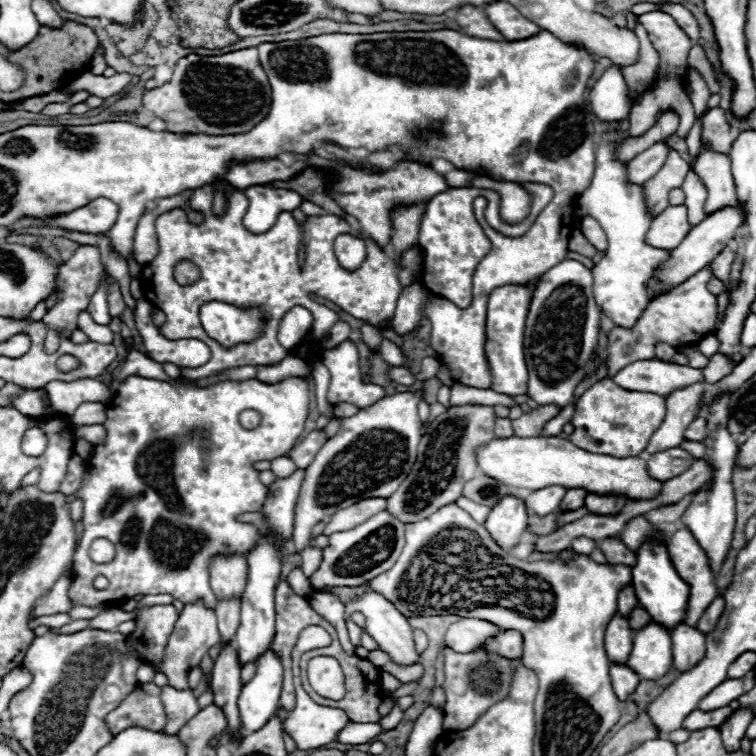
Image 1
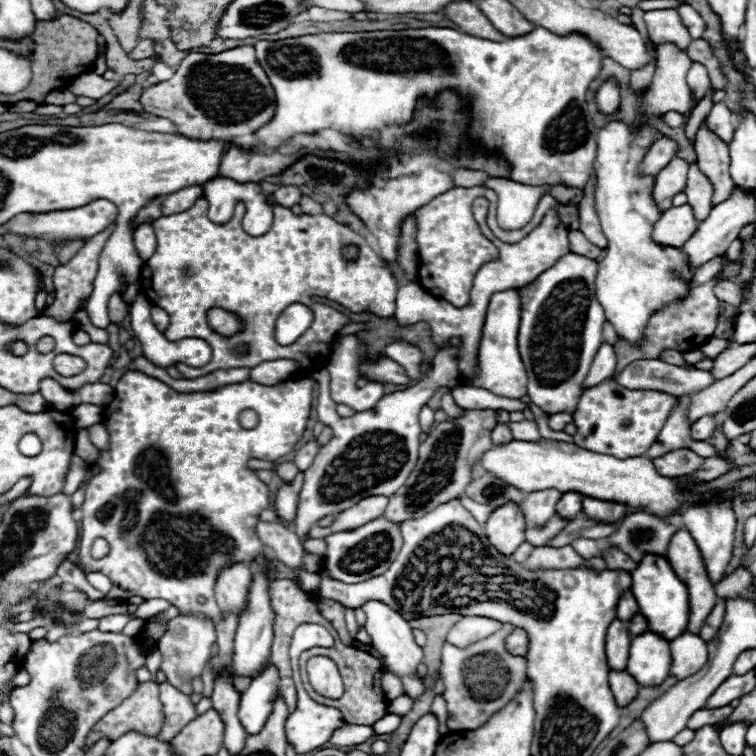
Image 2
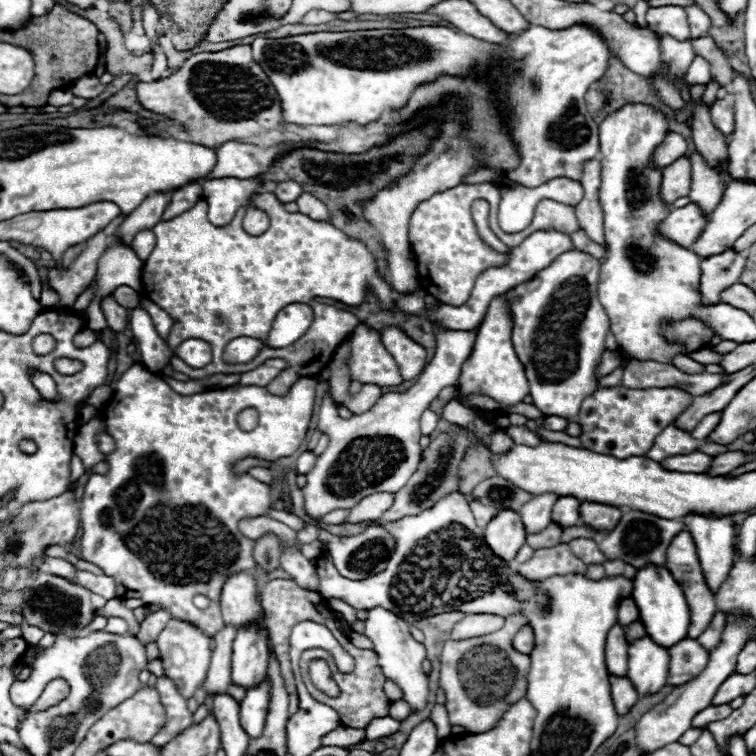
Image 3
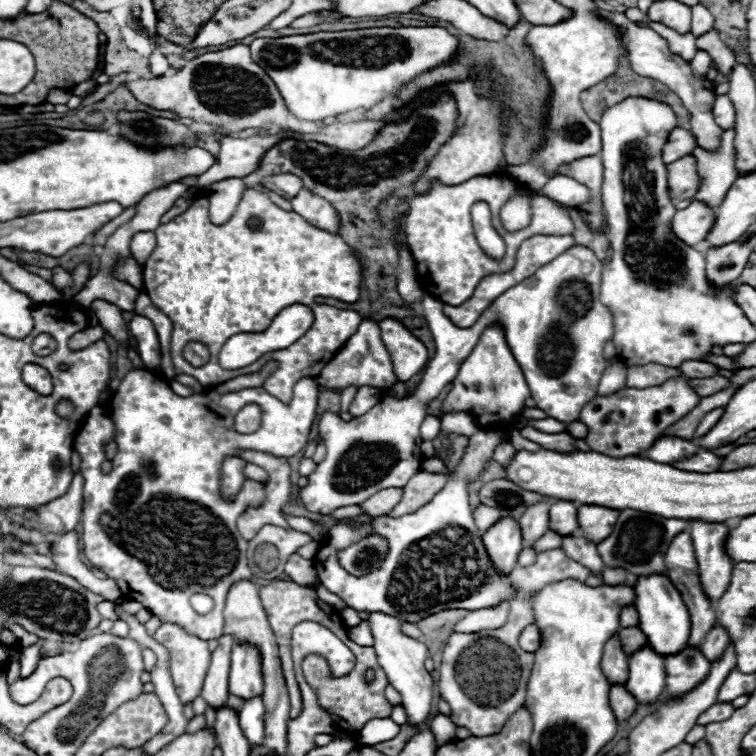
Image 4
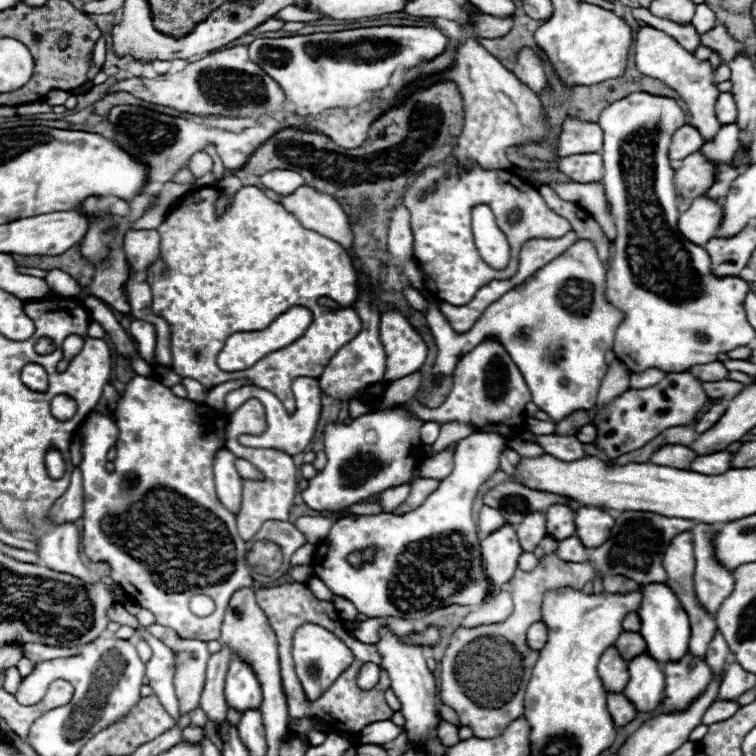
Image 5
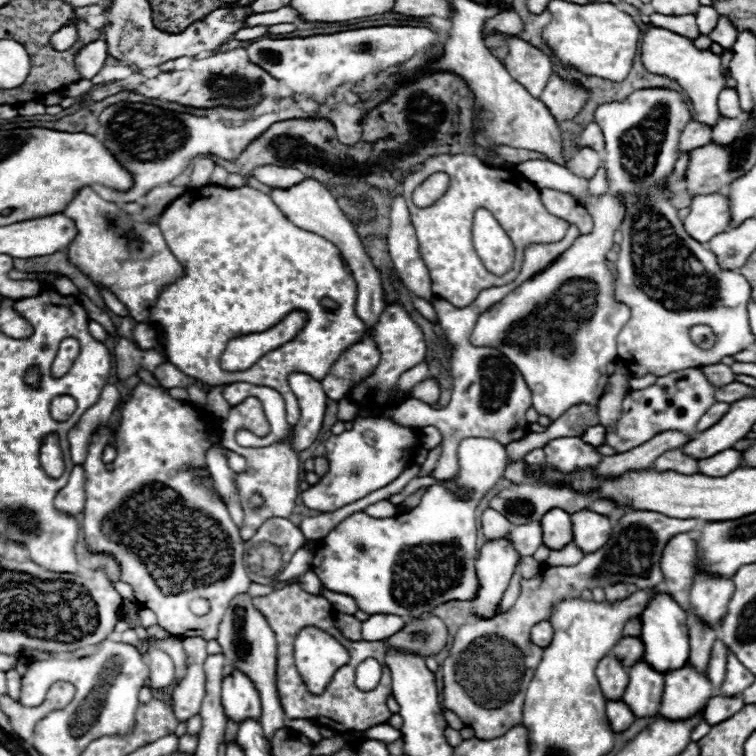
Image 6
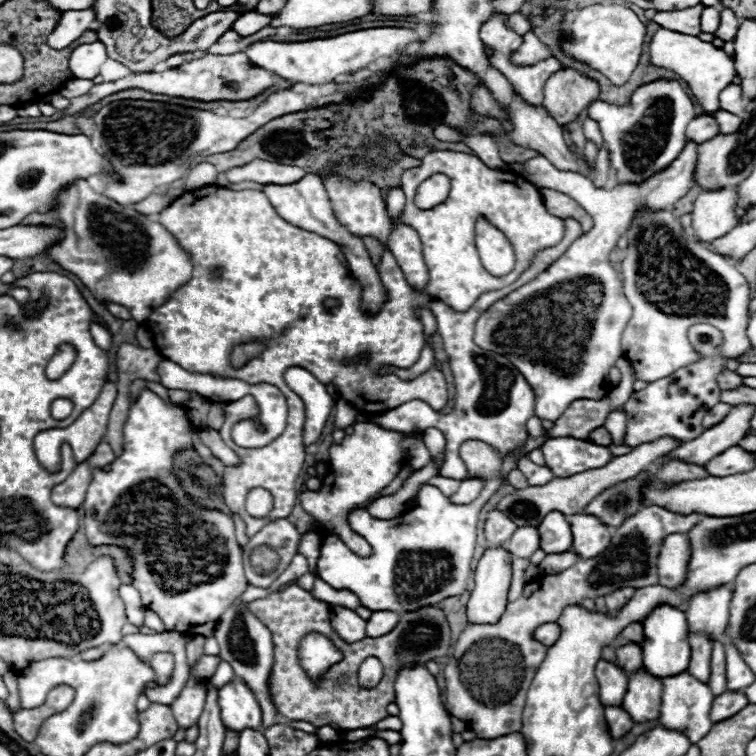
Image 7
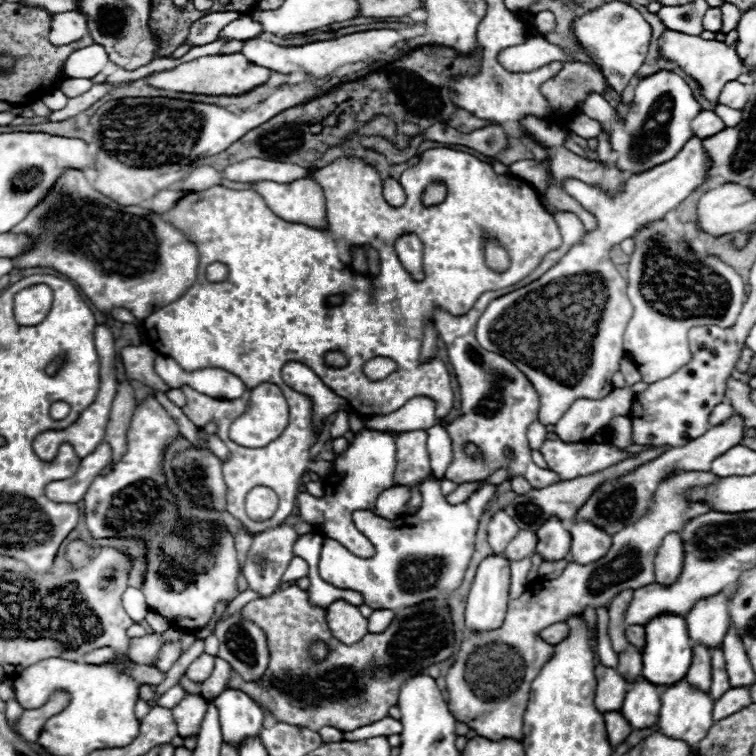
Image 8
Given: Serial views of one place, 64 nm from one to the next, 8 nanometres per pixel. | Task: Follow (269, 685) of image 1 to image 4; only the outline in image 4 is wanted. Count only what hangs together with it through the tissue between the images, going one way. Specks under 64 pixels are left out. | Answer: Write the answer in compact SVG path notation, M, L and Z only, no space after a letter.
M262 698L248 700L240 710L240 728L246 736L246 740L256 746L264 742L264 702Z

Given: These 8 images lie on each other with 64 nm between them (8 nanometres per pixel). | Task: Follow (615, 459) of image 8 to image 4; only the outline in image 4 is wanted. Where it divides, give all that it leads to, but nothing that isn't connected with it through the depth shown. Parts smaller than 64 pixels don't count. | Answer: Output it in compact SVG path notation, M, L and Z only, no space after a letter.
M524 426L522 430L522 436L540 444L542 448L546 450L556 450L556 452L578 452L576 444L574 444L574 438L568 434L568 432L560 432L560 434L544 434L544 432L538 432L530 426Z

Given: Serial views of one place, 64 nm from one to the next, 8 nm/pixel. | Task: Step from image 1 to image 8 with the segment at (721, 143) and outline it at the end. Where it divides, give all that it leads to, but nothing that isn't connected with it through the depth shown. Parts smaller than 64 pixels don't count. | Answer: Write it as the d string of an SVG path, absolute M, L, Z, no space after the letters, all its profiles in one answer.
M732 80L728 82L722 92L720 92L720 104L726 104L726 106L732 106L732 108L744 108L748 100L748 92L746 92L746 84L738 82L738 80Z

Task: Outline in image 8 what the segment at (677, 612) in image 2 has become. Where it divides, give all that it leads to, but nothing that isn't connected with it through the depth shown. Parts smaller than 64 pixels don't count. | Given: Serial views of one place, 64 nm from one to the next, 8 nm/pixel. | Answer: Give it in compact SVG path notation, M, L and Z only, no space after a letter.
M664 614L650 620L644 628L648 632L648 644L644 646L642 652L642 660L644 660L642 678L646 678L650 684L656 684L660 688L680 682L692 664L692 646L690 646L684 618L676 614Z

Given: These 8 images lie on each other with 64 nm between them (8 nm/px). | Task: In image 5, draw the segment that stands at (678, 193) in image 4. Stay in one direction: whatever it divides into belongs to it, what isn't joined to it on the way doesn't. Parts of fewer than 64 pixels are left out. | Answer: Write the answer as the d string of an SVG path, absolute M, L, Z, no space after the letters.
M694 152L688 160L676 162L674 182L680 186L680 194L684 200L694 200L696 196L706 194L714 184L716 166L704 158L702 152Z

